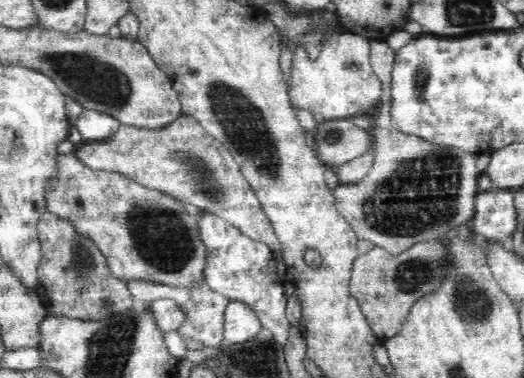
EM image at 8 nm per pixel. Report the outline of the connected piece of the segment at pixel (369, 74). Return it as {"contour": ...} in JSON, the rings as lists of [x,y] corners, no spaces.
{"contour":[[[342,32],[325,38],[317,59],[310,59],[302,44],[296,44],[291,60],[289,100],[293,109],[318,113],[325,121],[365,115],[380,106],[382,82],[369,60],[369,39]]]}

